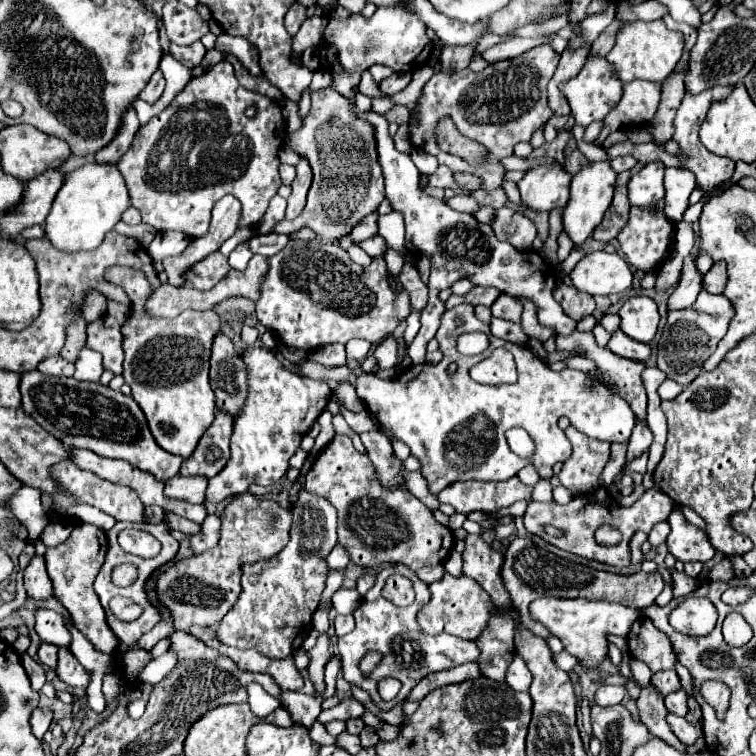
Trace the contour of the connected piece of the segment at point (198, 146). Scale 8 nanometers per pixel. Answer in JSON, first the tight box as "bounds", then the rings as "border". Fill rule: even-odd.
{"bounds":[118,61,286,237],"border":[[[220,61],[200,77],[194,77],[162,113],[138,129],[130,149],[122,155],[118,169],[126,179],[132,205],[140,211],[142,223],[152,225],[156,231],[180,231],[188,237],[204,237],[210,227],[212,207],[224,195],[234,195],[242,203],[238,229],[252,227],[262,221],[270,199],[282,185],[278,175],[278,151],[284,141],[286,129],[280,105],[266,95],[244,89],[238,83],[232,65],[228,61]],[[250,105],[256,107],[254,117],[244,115]]]}

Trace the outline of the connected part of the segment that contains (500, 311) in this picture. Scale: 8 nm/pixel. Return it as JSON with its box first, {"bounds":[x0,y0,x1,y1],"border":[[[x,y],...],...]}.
{"bounds":[492,295,522,323],"border":[[[500,295],[494,305],[492,305],[492,315],[494,317],[502,317],[502,319],[510,319],[514,323],[520,323],[520,315],[522,315],[522,303],[510,295]]]}

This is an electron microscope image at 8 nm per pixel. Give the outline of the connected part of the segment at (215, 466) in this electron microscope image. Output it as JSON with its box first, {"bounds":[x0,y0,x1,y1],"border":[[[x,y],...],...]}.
{"bounds":[182,411,234,477],"border":[[[216,411],[216,421],[200,439],[196,451],[182,463],[182,475],[204,475],[214,477],[220,473],[230,459],[230,435],[234,419],[228,413]]]}

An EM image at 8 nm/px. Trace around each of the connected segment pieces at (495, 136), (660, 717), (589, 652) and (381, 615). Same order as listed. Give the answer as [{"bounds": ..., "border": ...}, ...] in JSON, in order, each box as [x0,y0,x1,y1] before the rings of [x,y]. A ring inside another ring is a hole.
[{"bounds":[410,45,560,191],"border":[[[540,45],[524,51],[514,59],[492,63],[480,73],[474,73],[472,69],[464,69],[456,75],[436,73],[422,91],[422,97],[418,103],[418,115],[416,115],[418,125],[410,129],[412,143],[416,147],[422,147],[426,153],[434,155],[438,163],[448,165],[452,173],[456,171],[472,173],[484,179],[484,187],[488,191],[496,189],[502,183],[502,175],[504,175],[500,159],[512,155],[512,149],[516,143],[530,141],[532,133],[544,127],[548,119],[554,115],[548,105],[546,85],[552,79],[558,67],[558,61],[560,61],[560,55],[550,45]],[[446,115],[454,121],[456,129],[464,137],[478,141],[488,149],[484,163],[470,165],[462,157],[440,151],[436,143],[436,125]]]},{"bounds":[636,685,684,751],"border":[[[640,685],[640,697],[636,703],[638,703],[640,721],[648,727],[648,731],[654,737],[664,739],[668,745],[676,747],[678,751],[684,751],[684,745],[676,739],[670,725],[666,723],[668,709],[664,707],[664,697],[656,689],[652,689],[652,685],[646,685],[646,687]]]},{"bounds":[530,597,642,669],"border":[[[542,597],[530,605],[532,617],[542,621],[566,647],[568,653],[580,659],[586,669],[596,669],[608,655],[608,635],[626,637],[632,623],[642,615],[634,607],[606,603],[606,601],[586,601],[586,599],[556,599]]]},{"bounds":[338,565,478,709],"border":[[[392,565],[392,567],[386,567],[378,573],[376,577],[376,585],[366,593],[366,597],[362,599],[360,607],[354,611],[354,617],[356,617],[356,629],[344,637],[338,639],[338,653],[342,657],[342,675],[344,679],[350,683],[350,685],[358,685],[362,689],[366,689],[372,699],[376,701],[378,707],[382,709],[392,709],[394,705],[398,705],[402,699],[406,699],[406,695],[410,693],[410,689],[422,679],[426,677],[428,673],[434,673],[434,671],[442,671],[442,669],[450,669],[450,667],[456,667],[456,665],[462,665],[462,663],[470,663],[478,657],[478,647],[474,641],[466,641],[466,639],[458,639],[458,637],[436,637],[436,635],[428,635],[428,633],[422,633],[422,629],[418,627],[416,623],[416,615],[418,611],[430,601],[430,591],[428,591],[428,585],[422,583],[416,573],[412,569],[408,569],[406,565]],[[394,573],[400,573],[404,577],[408,577],[414,585],[414,591],[416,591],[416,599],[412,605],[408,607],[394,607],[394,609],[384,609],[384,597],[382,597],[382,587],[386,583],[386,579]],[[370,649],[374,651],[380,651],[384,655],[382,663],[374,669],[374,673],[370,675],[370,679],[366,679],[362,673],[360,673],[360,659],[364,657],[364,653],[368,653]],[[384,677],[394,677],[402,683],[398,695],[392,699],[392,701],[384,701],[380,695],[378,695],[378,683],[384,679]]]}]

